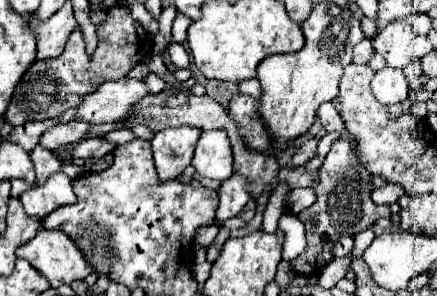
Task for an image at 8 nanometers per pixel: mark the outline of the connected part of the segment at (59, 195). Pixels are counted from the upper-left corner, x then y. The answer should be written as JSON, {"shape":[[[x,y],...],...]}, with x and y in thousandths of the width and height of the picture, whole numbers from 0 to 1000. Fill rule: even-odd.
{"shape":[[[140,581],[121,588],[98,628],[53,649],[43,669],[57,696],[62,730],[85,743],[98,743],[135,696],[176,682],[176,662],[167,655],[167,635],[162,635],[162,601]]]}

